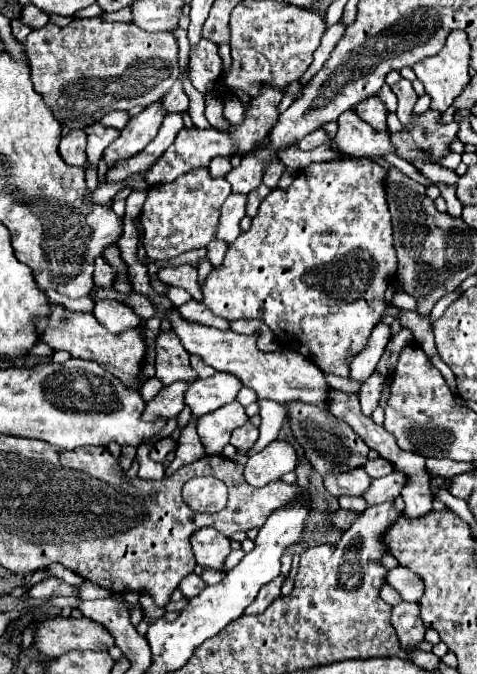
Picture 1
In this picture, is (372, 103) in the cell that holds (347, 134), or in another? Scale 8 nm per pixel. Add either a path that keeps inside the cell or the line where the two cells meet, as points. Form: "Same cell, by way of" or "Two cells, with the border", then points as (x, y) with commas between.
Two cells, with the border (355, 108), (358, 117), (361, 117), (366, 123), (368, 123), (368, 125), (370, 125), (370, 127), (372, 127), (374, 131), (384, 132), (388, 130)

